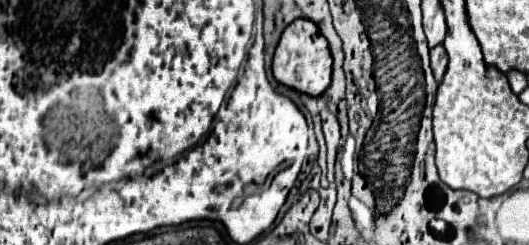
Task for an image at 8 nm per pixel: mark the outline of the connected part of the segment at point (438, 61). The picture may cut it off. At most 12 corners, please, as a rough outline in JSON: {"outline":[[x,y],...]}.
{"outline":[[443,44],[431,50],[431,68],[437,82],[447,70],[447,52]]}

